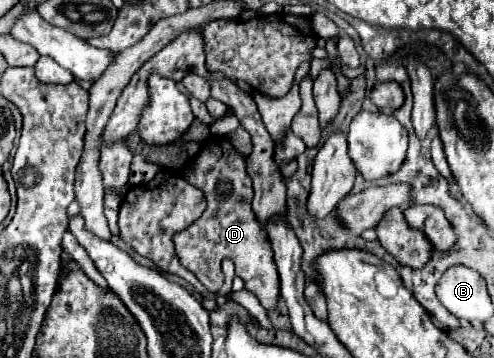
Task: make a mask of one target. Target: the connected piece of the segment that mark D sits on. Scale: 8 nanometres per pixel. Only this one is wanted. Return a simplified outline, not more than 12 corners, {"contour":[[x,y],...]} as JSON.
{"contour":[[211,136],[185,178],[207,210],[173,236],[214,293],[230,258],[265,310],[281,298],[245,158]]}

